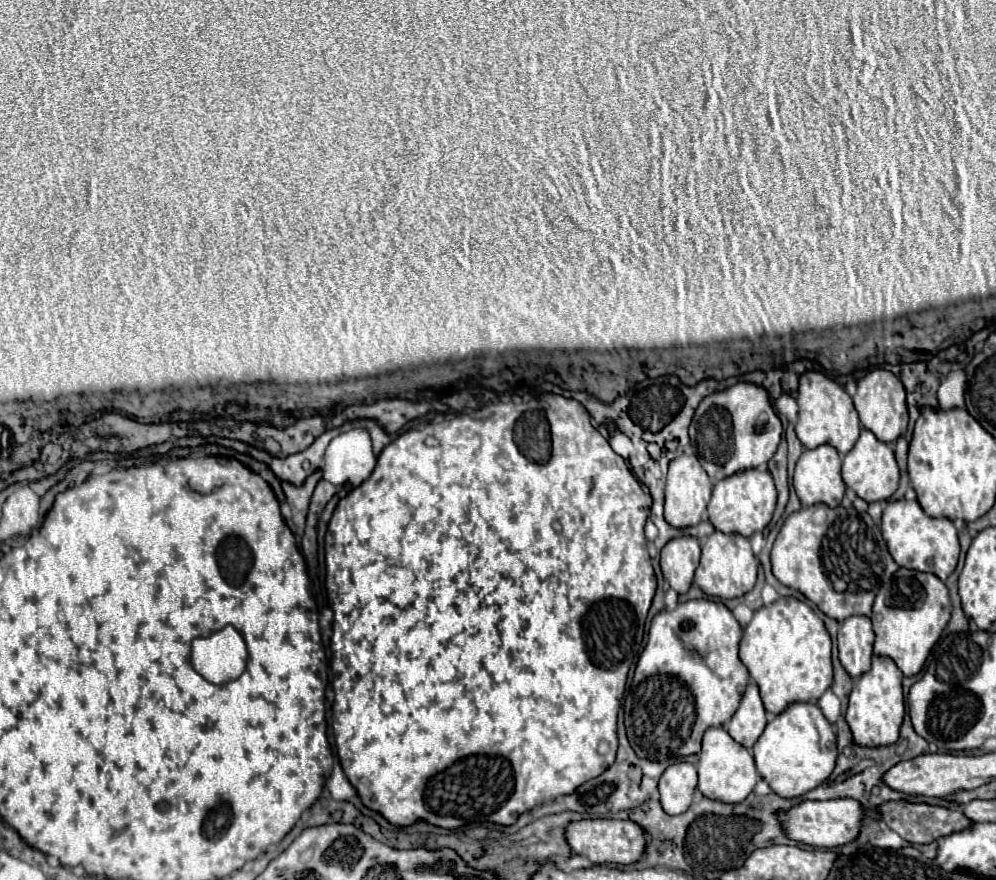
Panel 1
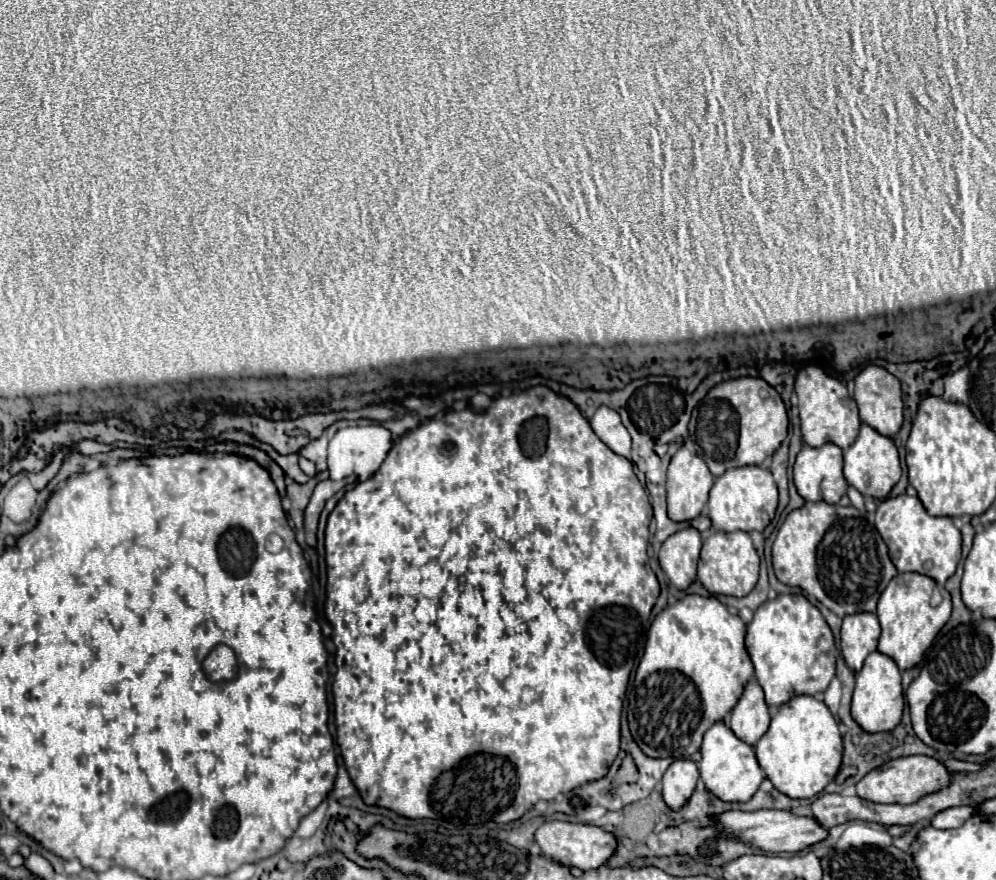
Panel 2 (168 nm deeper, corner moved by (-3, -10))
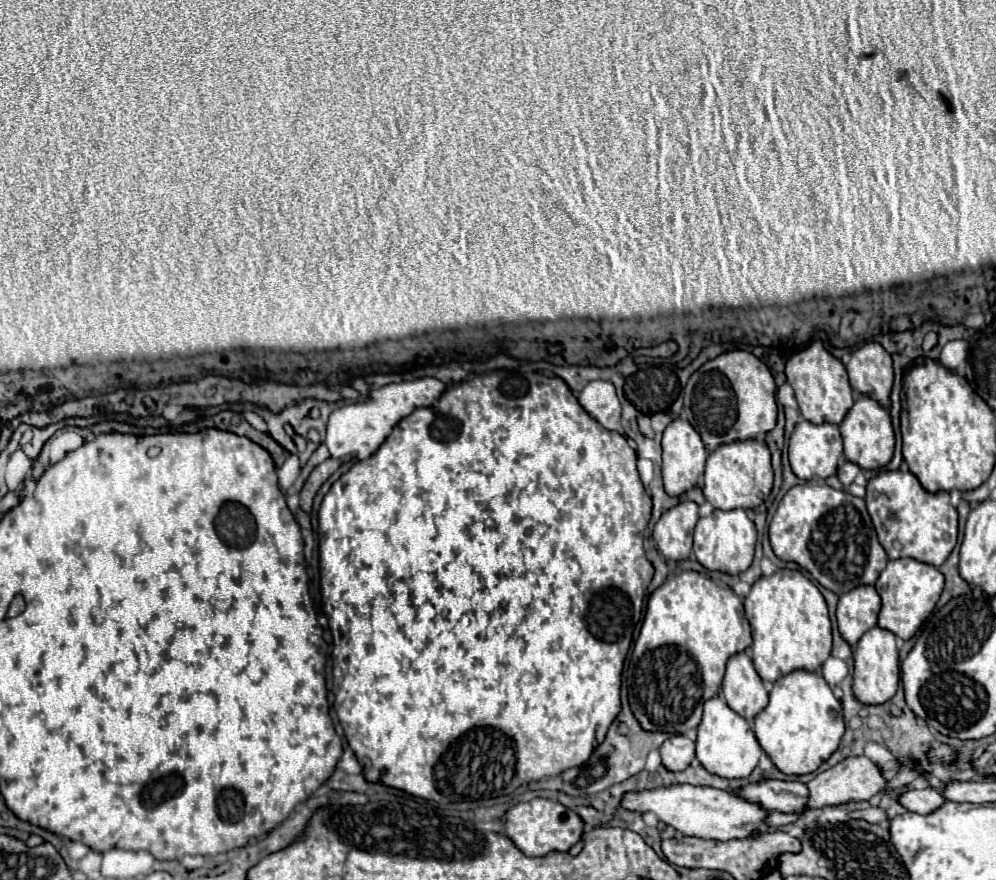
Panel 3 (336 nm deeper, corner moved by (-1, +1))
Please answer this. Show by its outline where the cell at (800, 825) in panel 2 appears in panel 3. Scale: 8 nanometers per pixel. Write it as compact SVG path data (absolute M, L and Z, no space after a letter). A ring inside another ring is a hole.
M674 784L666 788L650 788L638 792L626 792L620 800L620 808L636 814L654 814L660 822L676 828L682 836L694 836L702 840L732 840L744 838L754 830L762 830L766 810L758 804L750 804L732 792L724 792L710 786Z

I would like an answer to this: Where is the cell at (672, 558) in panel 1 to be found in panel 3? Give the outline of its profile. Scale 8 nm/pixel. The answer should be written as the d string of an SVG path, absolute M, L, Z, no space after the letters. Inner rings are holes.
M680 502L670 512L664 512L654 526L654 540L658 550L668 560L684 560L692 550L692 530L698 522L698 504Z

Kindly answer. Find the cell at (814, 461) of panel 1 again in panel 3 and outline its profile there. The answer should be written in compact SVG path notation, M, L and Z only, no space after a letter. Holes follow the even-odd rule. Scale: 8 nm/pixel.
M800 420L794 426L794 432L790 436L788 444L788 456L790 456L790 466L794 474L800 480L812 480L812 478L828 478L836 474L836 468L842 458L842 436L836 424L812 424L808 420Z

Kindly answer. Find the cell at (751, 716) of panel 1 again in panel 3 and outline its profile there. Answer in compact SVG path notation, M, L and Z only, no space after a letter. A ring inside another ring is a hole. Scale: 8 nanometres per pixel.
M746 650L730 656L722 680L722 690L728 706L746 720L752 720L768 704L764 682L756 674L752 658Z

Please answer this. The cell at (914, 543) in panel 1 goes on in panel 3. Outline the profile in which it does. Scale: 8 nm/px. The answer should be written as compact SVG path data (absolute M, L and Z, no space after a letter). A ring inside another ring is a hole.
M884 470L876 474L866 484L864 500L878 540L888 558L908 556L938 568L956 546L958 514L950 504L950 494L944 490L934 494L924 490L912 472Z

